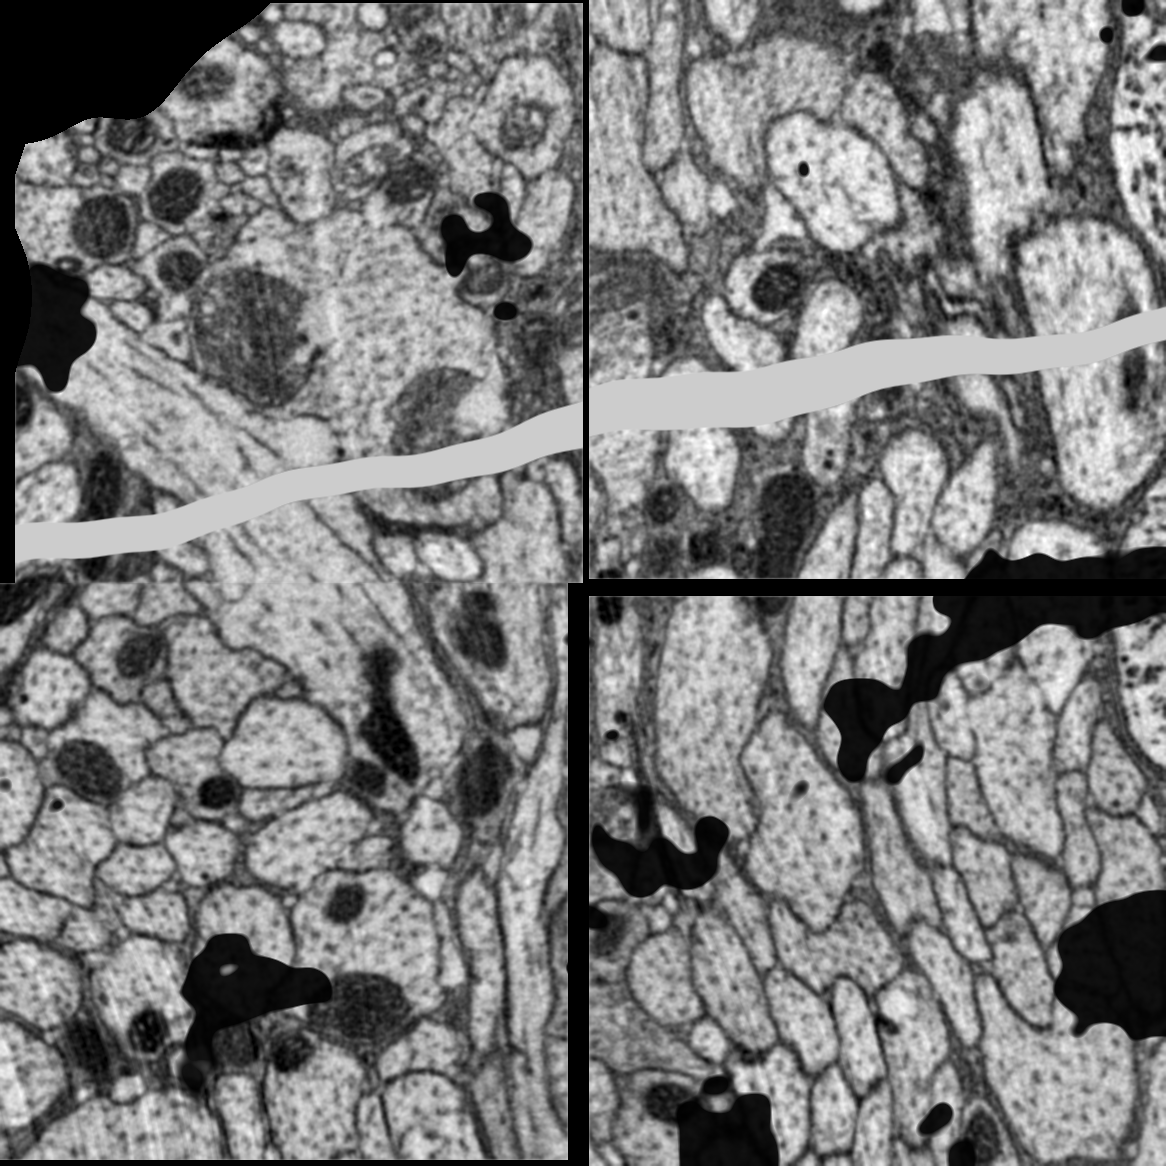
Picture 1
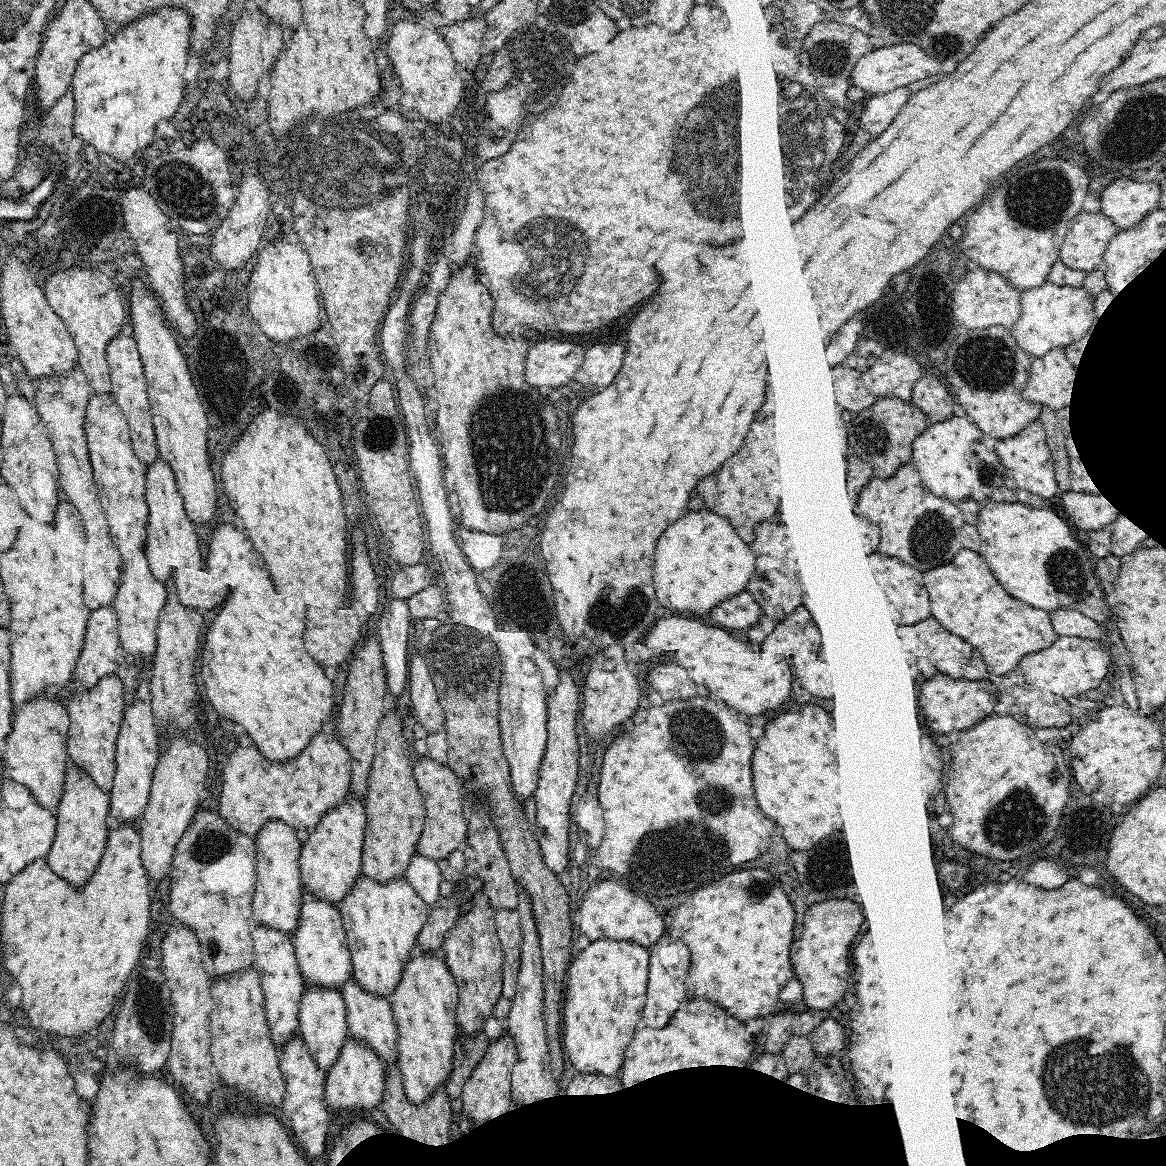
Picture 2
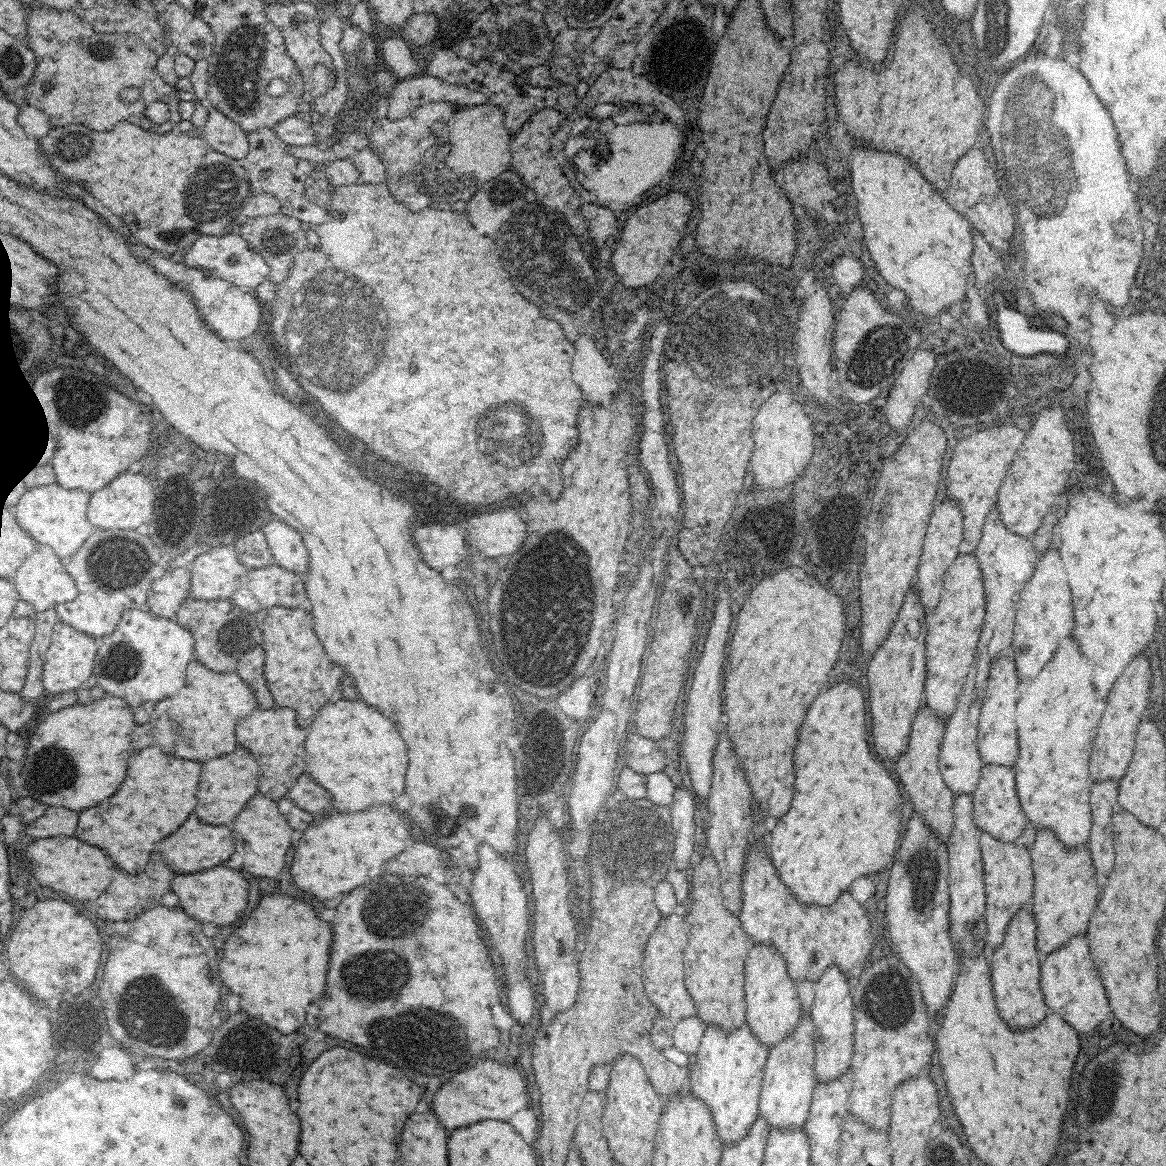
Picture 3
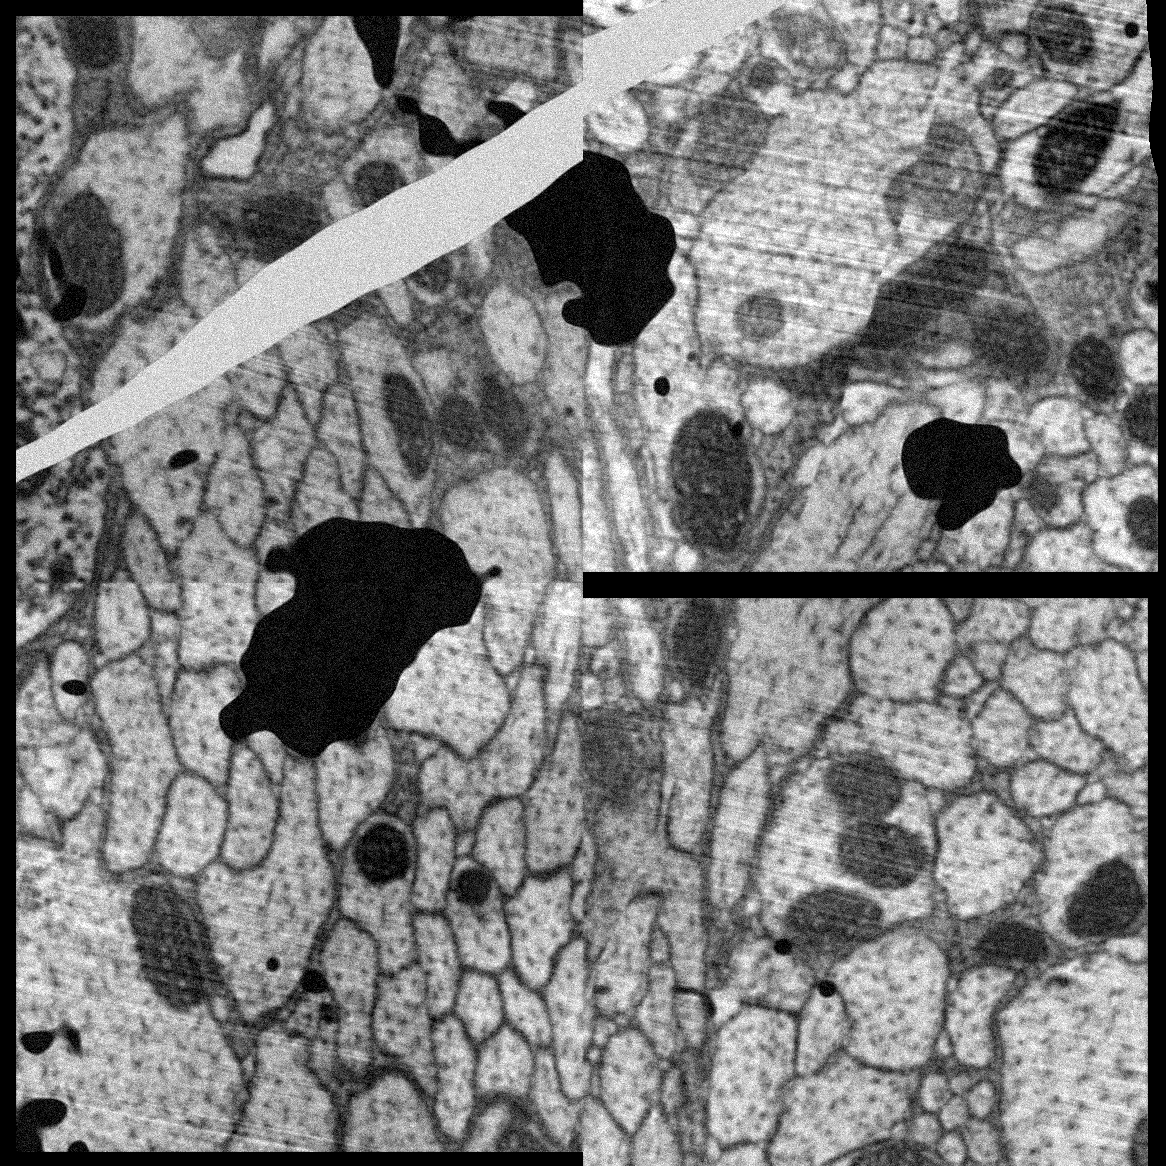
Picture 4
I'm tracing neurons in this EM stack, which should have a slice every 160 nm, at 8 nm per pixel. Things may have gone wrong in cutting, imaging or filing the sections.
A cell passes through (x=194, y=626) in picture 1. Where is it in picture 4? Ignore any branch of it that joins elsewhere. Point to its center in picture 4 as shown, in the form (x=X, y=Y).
(x=977, y=523)

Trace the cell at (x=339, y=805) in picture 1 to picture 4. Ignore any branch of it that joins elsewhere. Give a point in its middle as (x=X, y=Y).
(x=925, y=743)

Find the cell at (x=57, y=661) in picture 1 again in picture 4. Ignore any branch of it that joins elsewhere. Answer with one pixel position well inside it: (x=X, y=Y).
(x=1136, y=517)

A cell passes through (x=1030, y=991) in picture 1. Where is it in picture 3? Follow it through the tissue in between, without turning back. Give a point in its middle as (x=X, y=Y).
(x=1014, y=968)

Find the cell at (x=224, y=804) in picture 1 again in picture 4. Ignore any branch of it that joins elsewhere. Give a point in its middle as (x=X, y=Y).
(x=985, y=639)

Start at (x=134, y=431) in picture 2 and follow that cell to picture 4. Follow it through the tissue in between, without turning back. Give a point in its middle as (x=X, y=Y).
(x=339, y=430)

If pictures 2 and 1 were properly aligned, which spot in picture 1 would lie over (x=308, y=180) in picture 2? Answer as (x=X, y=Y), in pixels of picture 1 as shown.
(x=654, y=279)

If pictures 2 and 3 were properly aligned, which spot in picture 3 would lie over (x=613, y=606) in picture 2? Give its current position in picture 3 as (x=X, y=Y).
(x=448, y=786)

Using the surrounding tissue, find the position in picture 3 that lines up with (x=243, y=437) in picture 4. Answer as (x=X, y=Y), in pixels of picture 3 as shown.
(x=1040, y=542)

